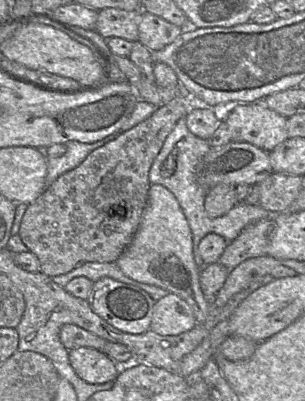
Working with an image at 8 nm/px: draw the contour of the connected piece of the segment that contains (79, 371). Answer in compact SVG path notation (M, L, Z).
M91 347L69 350L69 362L76 374L90 384L114 381L123 366L104 352Z

